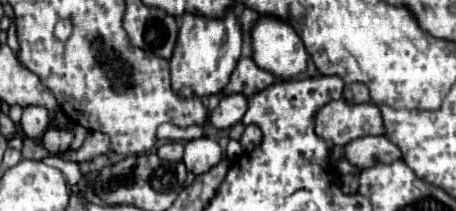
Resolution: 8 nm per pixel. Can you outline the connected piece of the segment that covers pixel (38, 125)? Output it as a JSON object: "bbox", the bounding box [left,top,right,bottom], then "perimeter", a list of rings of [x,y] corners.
{"bbox":[20,107,48,141],"perimeter":[[[26,107],[22,113],[20,129],[28,141],[36,141],[48,123],[48,111],[44,107]]]}

